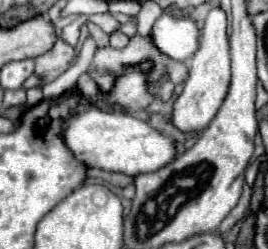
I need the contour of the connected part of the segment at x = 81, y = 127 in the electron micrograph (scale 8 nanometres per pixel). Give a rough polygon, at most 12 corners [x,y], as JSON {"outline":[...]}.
{"outline":[[95,105],[61,139],[85,167],[133,177],[175,159],[171,137]]}

